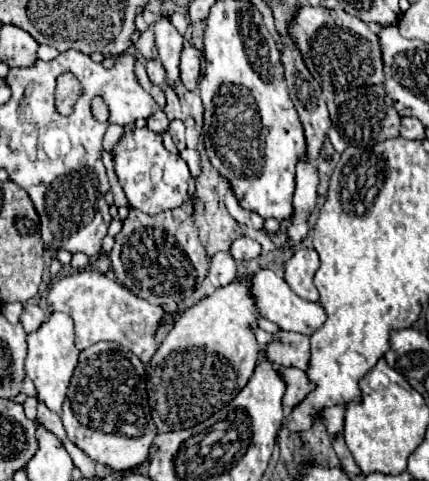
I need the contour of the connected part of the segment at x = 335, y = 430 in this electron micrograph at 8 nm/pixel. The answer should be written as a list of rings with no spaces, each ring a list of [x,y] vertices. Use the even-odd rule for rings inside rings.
[[[334,405],[322,411],[322,419],[328,423],[328,435],[334,439],[344,427],[344,405]]]

